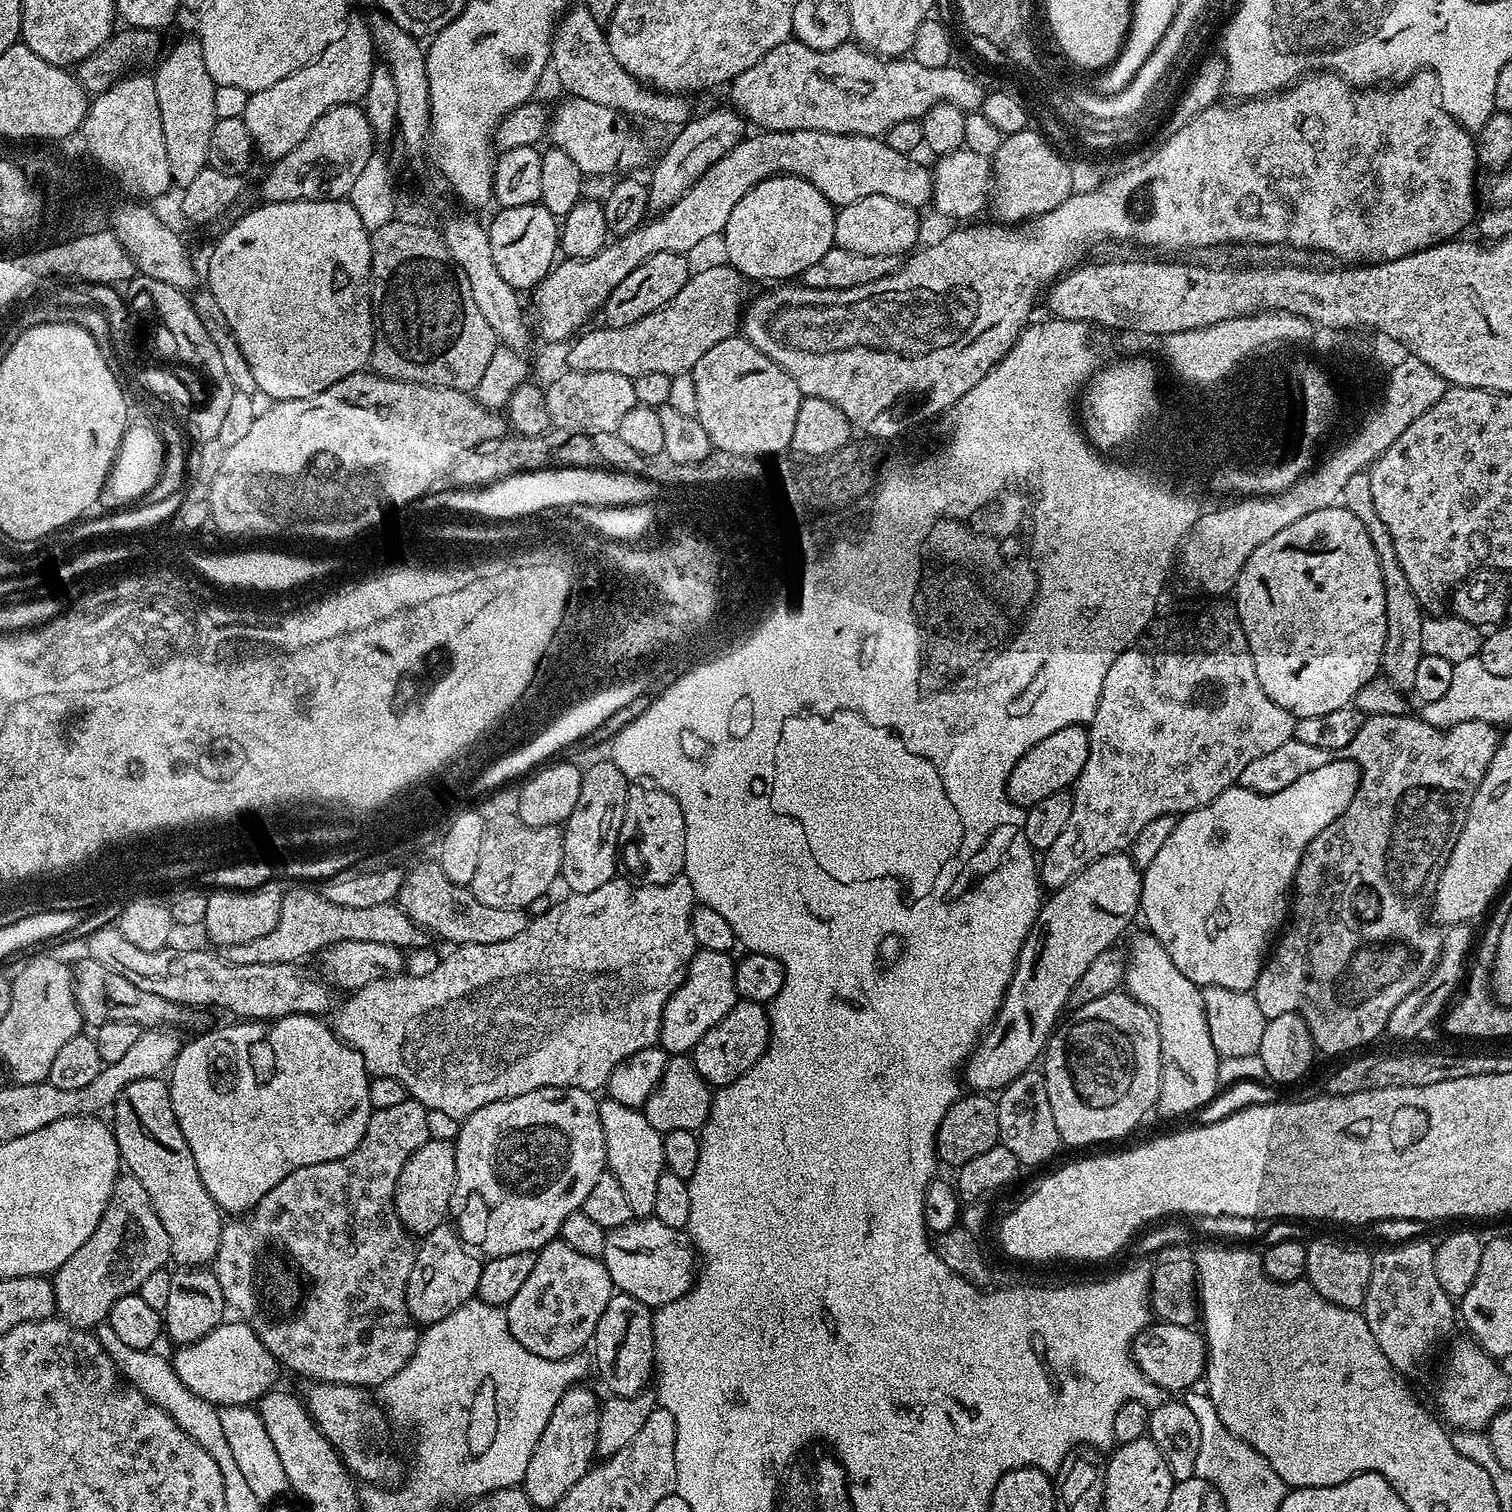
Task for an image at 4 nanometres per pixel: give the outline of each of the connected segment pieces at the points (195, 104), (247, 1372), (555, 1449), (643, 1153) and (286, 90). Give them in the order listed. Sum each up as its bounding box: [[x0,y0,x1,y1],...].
[[154,35,217,186],[170,1324,282,1406],[522,1387,601,1509],[598,1098,666,1217],[242,15,376,162]]

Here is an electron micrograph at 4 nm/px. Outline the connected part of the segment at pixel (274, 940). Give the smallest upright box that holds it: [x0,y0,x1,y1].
[227,886,430,966]

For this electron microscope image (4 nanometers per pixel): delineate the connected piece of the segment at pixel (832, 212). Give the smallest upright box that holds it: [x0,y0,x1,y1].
[722,176,837,282]

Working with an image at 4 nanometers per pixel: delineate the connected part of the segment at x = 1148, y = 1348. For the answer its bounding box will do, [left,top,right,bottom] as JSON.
[1132,1322,1208,1394]

